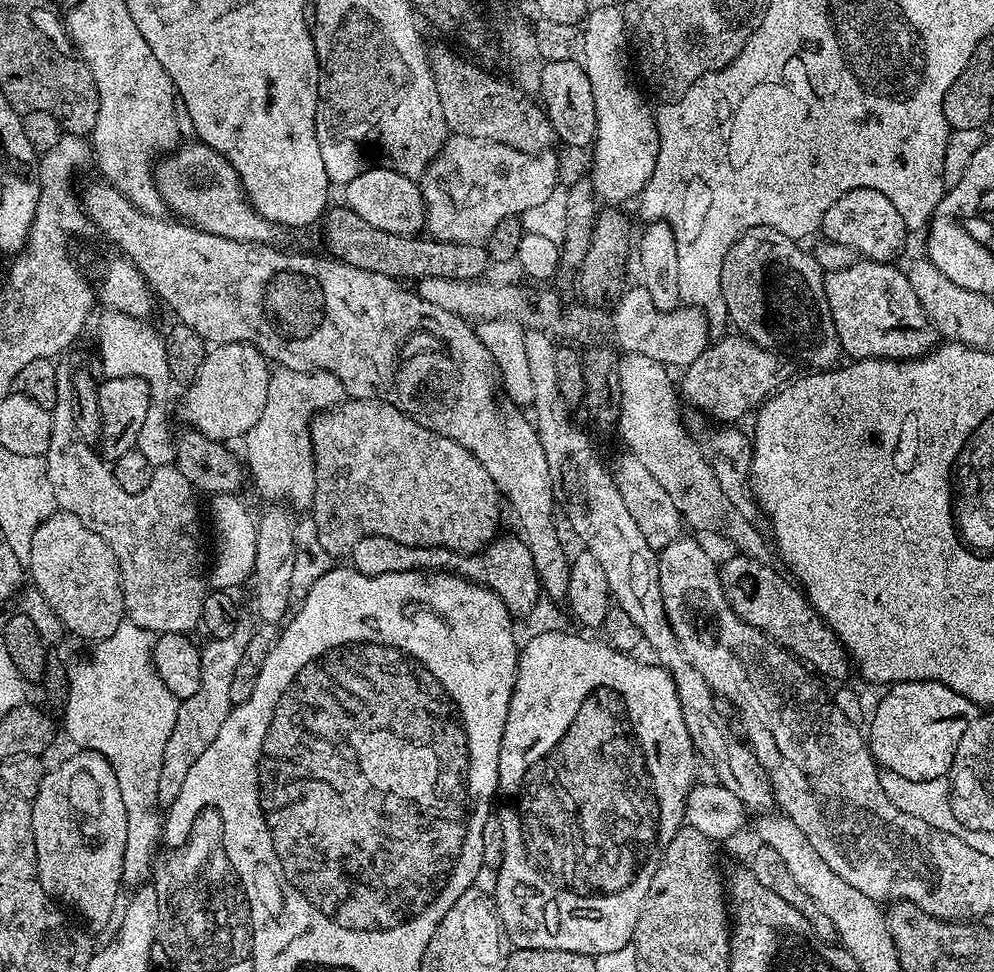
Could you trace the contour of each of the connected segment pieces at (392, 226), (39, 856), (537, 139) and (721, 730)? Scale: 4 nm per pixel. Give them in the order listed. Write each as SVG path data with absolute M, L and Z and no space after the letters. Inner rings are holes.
M387 165L368 168L343 187L344 204L375 229L387 233L412 236L425 229L424 196L419 183L403 172L394 171Z
M83 750L73 753L57 768L49 767L45 771L38 786L38 794L30 801L30 827L36 847L36 869L42 882L42 890L46 890L48 896L67 906L73 913L76 911L89 929L104 928L111 922L112 915L113 920L117 915L116 899L122 893L122 858L126 854L126 805L122 803L122 790L118 790L118 778L114 778L114 770L106 757Z
M448 48L433 51L430 59L438 102L442 102L442 114L449 133L498 142L519 152L533 154L547 152L557 143L556 132L543 107L515 83L483 72L478 65L455 56Z
M528 330L524 333L524 341L530 382L534 389L530 419L542 442L543 453L546 454L555 503L561 509L564 507L573 534L584 543L581 544L583 551L594 554L594 559L602 565L606 582L610 582L615 607L630 614L634 626L646 634L646 642L650 642L655 663L672 676L678 690L678 702L682 706L682 722L686 722L686 730L699 759L708 760L709 766L716 771L715 779L724 784L726 790L731 790L743 802L745 809L752 811L753 808L756 814L767 813L771 809L768 807L776 804L770 778L751 747L739 735L736 737L732 733L731 726L724 721L716 705L716 693L684 656L674 630L668 625L660 593L657 549L652 548L646 538L642 538L642 532L635 525L630 510L626 510L622 494L618 494L616 479L612 477L609 467L600 461L591 438L572 421L568 413L571 412L570 406L558 394L554 359L558 344L548 336L551 335L544 330Z

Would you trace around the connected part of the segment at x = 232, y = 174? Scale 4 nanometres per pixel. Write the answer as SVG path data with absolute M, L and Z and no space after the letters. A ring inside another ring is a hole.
M199 142L191 143L186 145L185 148L183 146L177 147L171 154L165 155L168 157L161 164L159 161L155 165L156 185L162 194L165 205L171 211L173 208L177 212L173 212L177 217L191 222L204 232L231 240L242 240L245 244L271 245L275 241L272 239L278 232L277 225L272 224L266 218L262 218L262 214L258 214L252 207L252 203L248 201L243 188L240 187L240 176L234 170L234 166L230 166L228 159L222 154L218 154L218 150Z

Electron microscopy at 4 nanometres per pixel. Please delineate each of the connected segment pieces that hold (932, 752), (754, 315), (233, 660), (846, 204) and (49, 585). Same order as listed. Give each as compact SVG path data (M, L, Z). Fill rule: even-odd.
M933 680L893 684L885 692L888 693L872 716L872 725L866 728L868 749L877 765L914 782L945 779L952 771L954 754L962 734L966 734L966 726L977 718L977 704Z
M773 228L746 230L733 244L727 245L720 265L722 266L722 298L728 318L739 335L752 340L759 348L781 350L793 348L812 370L831 370L841 363L840 335L836 332L830 306L824 289L825 273L818 266L811 251L803 252L801 245L786 234Z
M241 622L230 638L209 639L208 645L200 648L202 682L190 698L180 701L174 730L170 730L170 742L166 742L166 751L162 754L162 774L158 774L158 805L161 809L167 810L176 801L182 782L186 782L186 774L190 774L190 766L194 766L194 762L198 762L200 755L209 748L210 742L218 738L222 722L226 722L232 713L234 706L230 702L230 685L234 683L234 670L238 670L238 662L242 662L246 642L250 642L252 635L254 628L248 622Z
M859 188L850 190L826 210L820 223L820 232L824 240L838 242L838 246L850 246L863 259L895 261L896 255L904 248L904 239L910 236L906 222L902 222L902 214L894 210L894 202L886 198L878 190Z
M57 510L34 530L26 572L69 633L99 642L125 623L124 591L114 550L74 514Z

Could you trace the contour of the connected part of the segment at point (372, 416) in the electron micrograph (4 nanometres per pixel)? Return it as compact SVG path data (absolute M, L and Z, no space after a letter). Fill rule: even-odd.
M359 398L345 399L344 403L336 405L322 412L317 412L312 419L310 429L312 433L312 453L314 454L314 498L310 515L312 524L316 527L316 540L324 552L332 556L347 557L352 548L364 536L381 536L390 538L394 542L402 542L406 546L415 548L449 548L455 552L474 553L480 551L485 544L496 539L500 524L500 504L502 497L495 482L491 480L486 467L478 462L478 458L470 450L464 449L456 441L444 437L442 433L432 433L430 429L424 429L418 422L412 421L406 413L400 412L392 404L381 400L362 400Z

